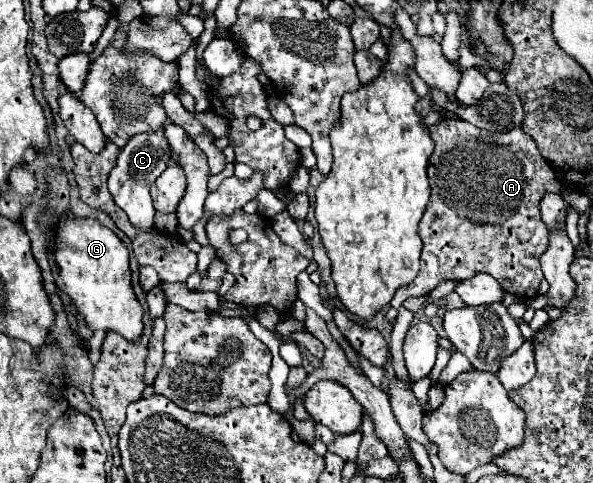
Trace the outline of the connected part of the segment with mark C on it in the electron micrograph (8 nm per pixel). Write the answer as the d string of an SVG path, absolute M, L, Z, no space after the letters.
M164 129L150 131L150 133L138 133L138 137L132 137L126 143L126 147L120 151L116 167L110 171L108 189L114 201L126 211L128 219L138 229L154 231L154 207L152 207L150 187L154 179L166 169L166 163L170 161L170 157L172 157L172 149L164 137Z

